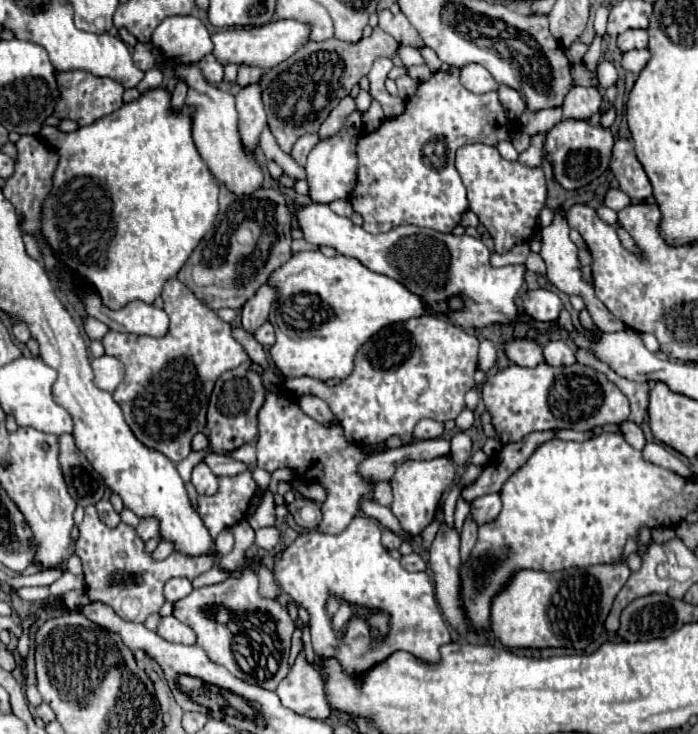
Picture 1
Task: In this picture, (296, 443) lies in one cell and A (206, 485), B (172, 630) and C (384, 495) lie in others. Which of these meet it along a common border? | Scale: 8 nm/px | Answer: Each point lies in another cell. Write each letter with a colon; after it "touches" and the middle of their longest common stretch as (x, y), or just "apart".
A: apart
B: apart
C: touches (374, 491)

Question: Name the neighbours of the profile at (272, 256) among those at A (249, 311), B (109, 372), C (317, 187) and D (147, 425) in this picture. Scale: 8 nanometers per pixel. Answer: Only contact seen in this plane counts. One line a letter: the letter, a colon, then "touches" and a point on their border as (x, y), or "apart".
A: touches (252, 295)
B: apart
C: apart
D: touches (196, 296)

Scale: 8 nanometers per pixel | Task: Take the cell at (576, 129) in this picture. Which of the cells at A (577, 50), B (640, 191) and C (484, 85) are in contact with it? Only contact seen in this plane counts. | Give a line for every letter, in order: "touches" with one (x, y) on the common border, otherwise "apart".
A: apart
B: touches (611, 154)
C: apart

